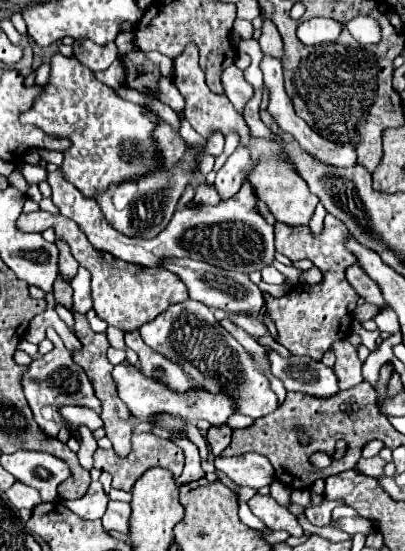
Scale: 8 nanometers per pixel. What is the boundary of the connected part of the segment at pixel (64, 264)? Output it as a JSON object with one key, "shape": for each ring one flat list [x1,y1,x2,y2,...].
{"shape":[[57,240,55,244,57,244,57,248,59,248,59,272,61,272,61,276,63,276,65,282,71,282,71,280,75,278,75,274,77,274,79,264,77,264,77,260,73,258,73,254,69,252,67,242]]}

